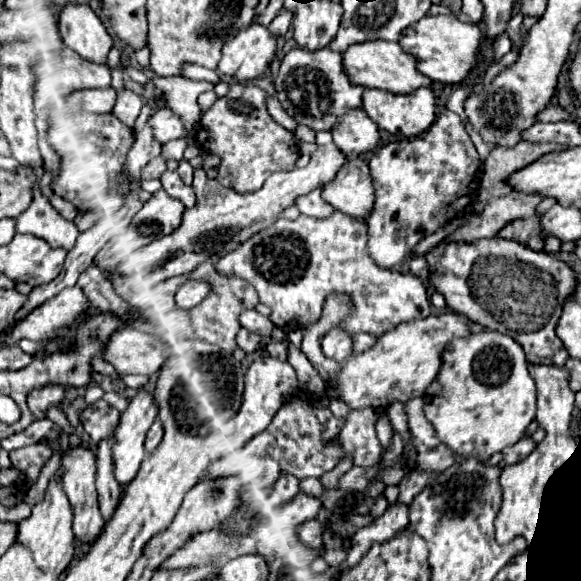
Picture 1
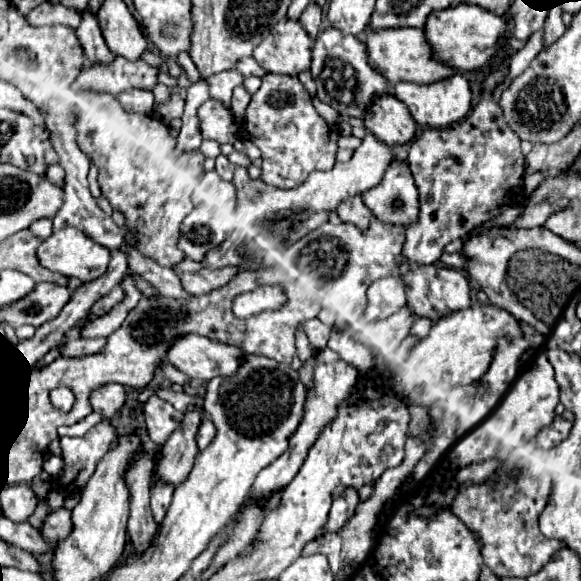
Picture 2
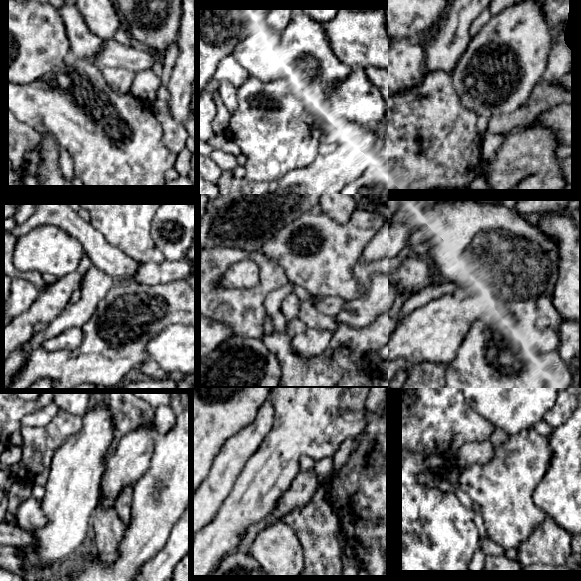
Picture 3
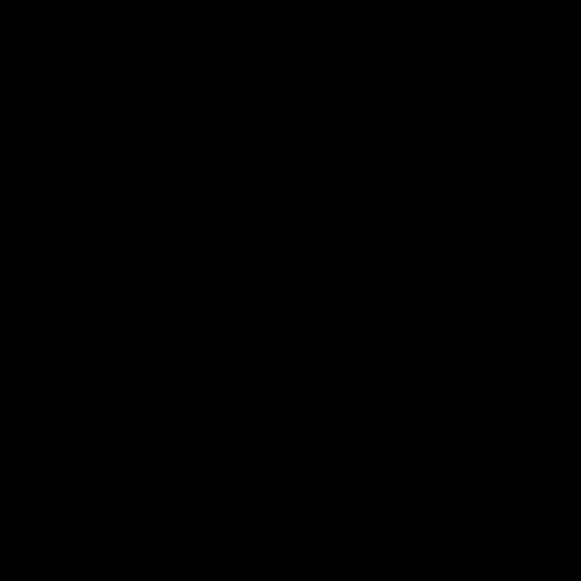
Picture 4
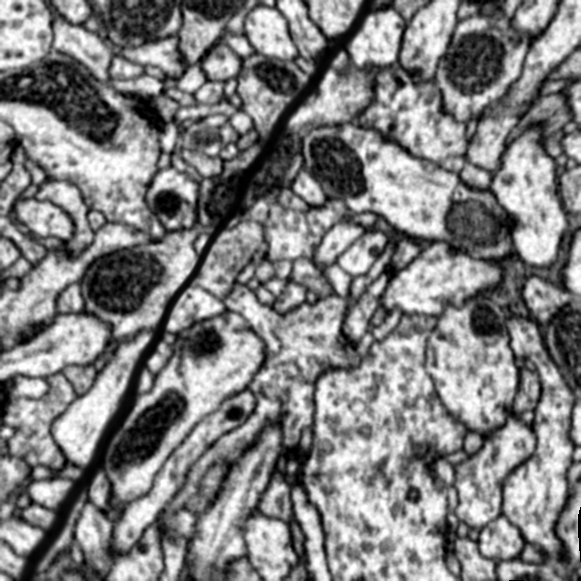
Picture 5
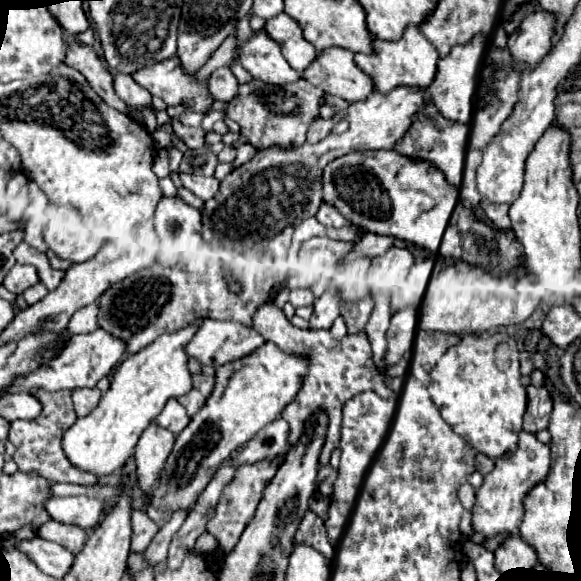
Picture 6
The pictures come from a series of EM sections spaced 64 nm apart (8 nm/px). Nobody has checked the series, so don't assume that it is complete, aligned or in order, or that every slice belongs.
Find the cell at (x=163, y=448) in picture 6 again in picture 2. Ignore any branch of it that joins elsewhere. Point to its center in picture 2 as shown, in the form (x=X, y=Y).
(x=162, y=420)

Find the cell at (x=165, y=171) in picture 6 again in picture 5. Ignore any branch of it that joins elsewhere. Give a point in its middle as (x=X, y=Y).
(x=168, y=136)

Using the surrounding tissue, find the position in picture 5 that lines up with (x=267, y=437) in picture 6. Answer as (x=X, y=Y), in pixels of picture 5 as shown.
(x=232, y=409)

